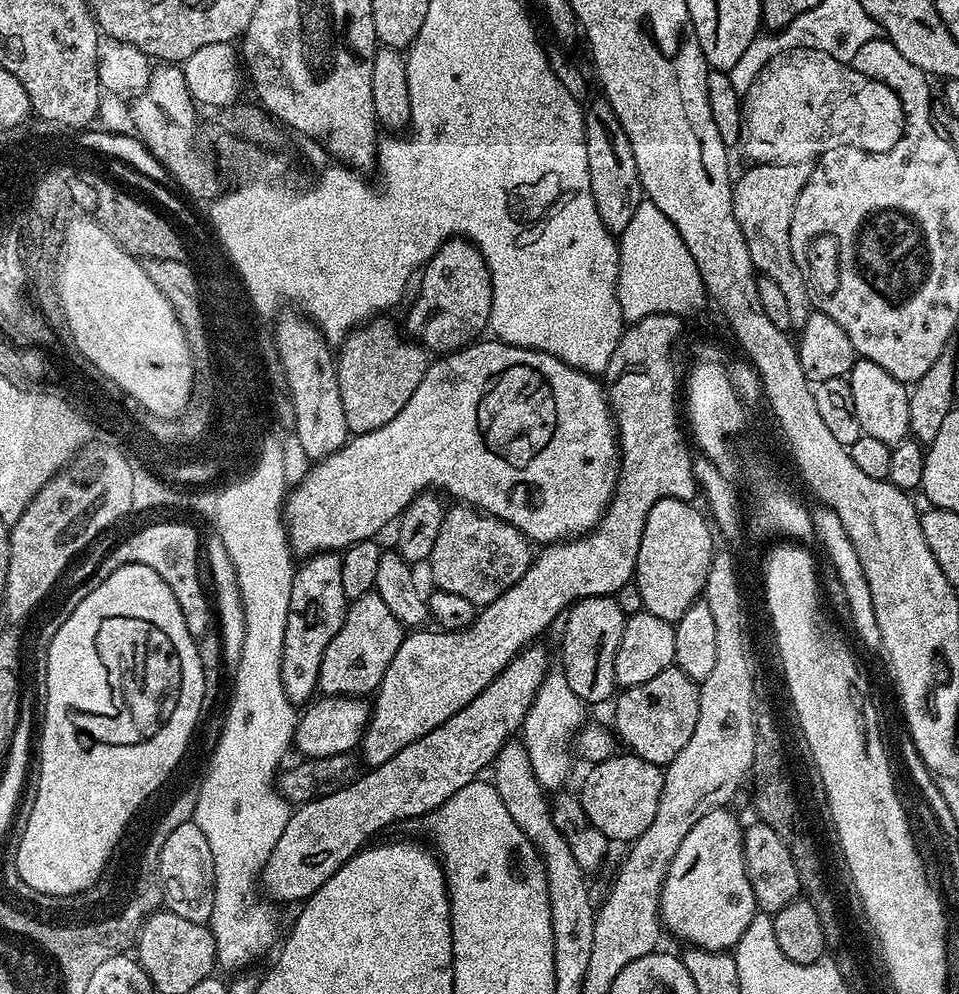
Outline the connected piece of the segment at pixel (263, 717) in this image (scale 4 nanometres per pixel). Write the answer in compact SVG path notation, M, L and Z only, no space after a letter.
M269 446L266 454L260 459L260 468L256 472L252 472L252 477L245 480L242 486L237 489L228 489L227 494L218 498L214 502L216 509L216 517L220 519L220 528L218 535L222 542L225 543L225 548L229 552L230 562L234 564L234 570L237 571L238 586L241 588L242 606L245 608L245 624L246 634L245 642L242 645L241 660L234 669L236 675L236 685L232 688L232 701L228 704L228 717L224 720L224 729L220 732L220 741L216 744L216 749L212 752L212 761L208 764L208 773L204 776L204 781L198 784L198 800L194 808L191 823L198 826L198 830L202 830L202 834L206 834L206 843L210 846L210 854L214 854L214 878L216 879L216 889L214 890L214 910L212 911L212 919L210 927L214 938L216 939L216 962L222 969L229 968L232 974L239 973L241 970L251 969L251 964L255 962L259 956L264 956L268 952L268 939L271 938L272 932L272 916L268 912L263 912L256 905L256 888L258 892L258 881L261 872L264 871L266 862L270 858L270 850L274 850L274 845L278 843L278 838L282 838L282 834L286 830L286 822L290 822L294 811L293 805L289 804L284 796L276 788L275 779L281 771L282 765L285 763L284 755L287 754L288 748L293 747L294 737L296 734L296 722L298 719L297 705L291 704L286 698L286 690L282 686L282 642L286 638L286 614L290 610L290 586L292 585L292 573L294 571L294 553L288 543L288 534L285 525L282 523L282 518L279 512L282 508L282 497L285 495L286 487L284 488L284 472L280 469L280 459L282 453L275 446Z

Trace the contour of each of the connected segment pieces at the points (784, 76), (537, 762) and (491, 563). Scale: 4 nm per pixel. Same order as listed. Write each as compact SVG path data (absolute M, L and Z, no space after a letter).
M795 48L768 60L757 71L750 90L743 93L741 109L740 137L746 142L743 157L760 164L813 163L822 154L841 146L872 153L876 150L874 136L888 136L887 143L894 146L901 140L905 130L905 111L902 110L901 99L888 84L854 70L847 61L809 48Z
M551 671L539 687L520 731L534 776L545 791L556 792L565 785L563 783L570 772L570 758L572 759L570 745L573 735L583 727L587 719L586 711L588 710L584 701L571 689L563 671Z
M452 506L445 511L442 530L438 530L438 542L430 557L432 580L441 592L458 594L473 606L494 602L498 594L510 590L534 559L530 541L514 526L496 516L481 514L467 506Z

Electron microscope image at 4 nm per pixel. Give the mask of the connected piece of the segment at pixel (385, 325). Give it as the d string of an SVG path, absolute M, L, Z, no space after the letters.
M373 318L344 337L335 357L336 377L346 414L349 433L378 430L410 402L410 394L418 390L418 382L426 374L430 356L419 343L400 344L400 332L388 318Z

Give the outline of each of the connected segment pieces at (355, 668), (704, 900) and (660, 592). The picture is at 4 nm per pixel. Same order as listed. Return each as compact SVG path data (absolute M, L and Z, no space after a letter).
M375 590L366 593L362 598L351 601L348 606L348 613L342 622L342 630L334 634L330 646L326 646L326 654L322 654L322 666L318 674L318 688L324 696L358 696L367 697L375 693L376 687L382 682L382 674L386 674L386 666L390 666L390 658L398 654L398 646L402 646L406 635L405 625L390 614L386 602Z
M719 808L686 838L682 838L682 846L678 846L678 854L674 854L674 862L670 862L670 870L664 879L662 894L660 895L660 919L663 927L668 928L685 945L693 948L705 948L711 952L727 952L735 949L736 943L746 934L746 926L758 915L754 890L750 886L748 868L744 865L744 828L734 817L731 811Z
M674 498L660 500L650 510L646 518L646 526L642 530L634 583L638 586L638 594L642 594L644 611L663 620L675 622L685 616L692 609L693 604L701 599L704 583L708 581L708 571L714 555L714 547L712 548L714 532L706 516L706 521L704 521L703 514L695 508L696 506L695 503L687 500L675 500Z

